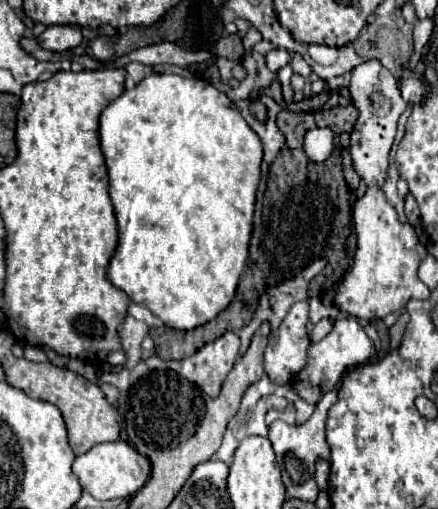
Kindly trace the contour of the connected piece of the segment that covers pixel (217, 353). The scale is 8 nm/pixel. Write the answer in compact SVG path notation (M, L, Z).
M228 331L186 359L164 361L158 355L154 355L146 363L152 369L172 369L180 377L202 387L206 395L218 397L226 375L234 367L234 361L238 357L238 349L240 349L238 335Z

